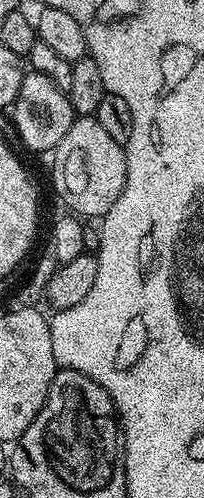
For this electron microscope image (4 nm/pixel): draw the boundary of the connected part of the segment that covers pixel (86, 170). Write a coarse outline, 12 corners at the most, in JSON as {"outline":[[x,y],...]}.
{"outline":[[73,118],[52,157],[69,212],[102,217],[126,185],[124,147]]}

